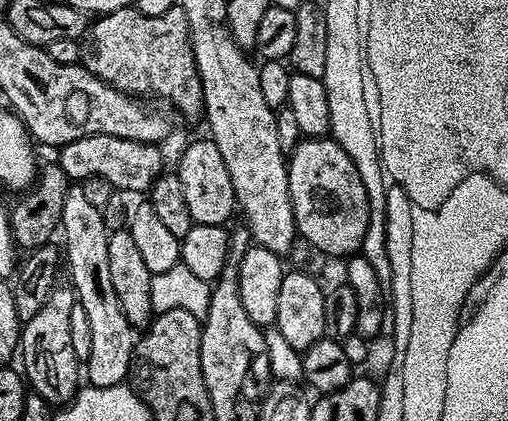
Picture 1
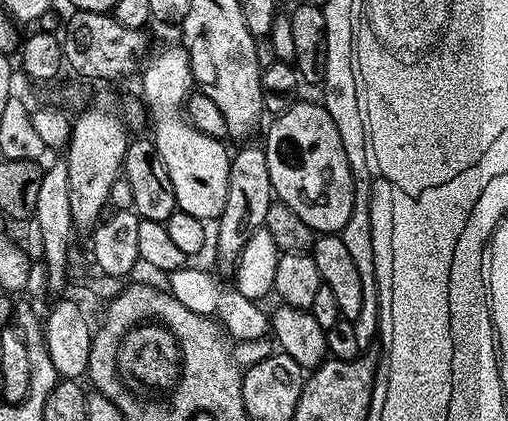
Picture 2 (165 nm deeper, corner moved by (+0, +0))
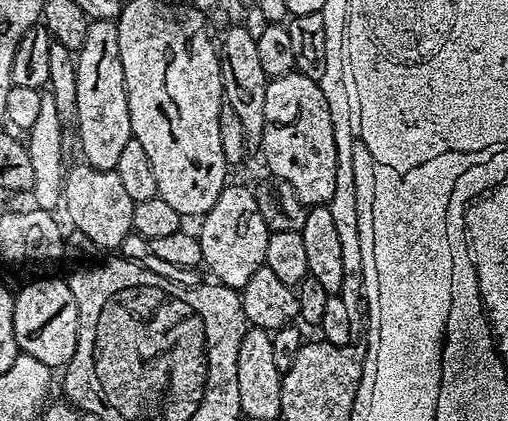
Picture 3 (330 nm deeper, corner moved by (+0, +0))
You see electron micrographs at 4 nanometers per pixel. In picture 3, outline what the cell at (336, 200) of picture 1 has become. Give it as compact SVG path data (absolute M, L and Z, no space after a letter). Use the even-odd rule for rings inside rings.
M295 70L269 79L263 148L268 172L288 182L305 206L326 206L332 201L338 150L334 150L334 126L330 122L327 100L317 81Z

